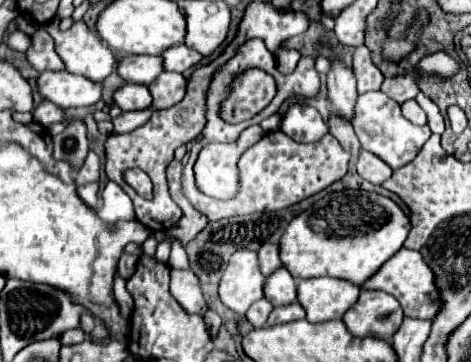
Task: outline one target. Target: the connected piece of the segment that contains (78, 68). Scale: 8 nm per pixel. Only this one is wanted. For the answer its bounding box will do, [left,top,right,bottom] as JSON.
[42,18,114,84]

